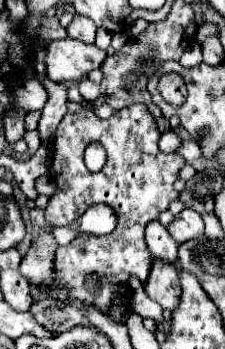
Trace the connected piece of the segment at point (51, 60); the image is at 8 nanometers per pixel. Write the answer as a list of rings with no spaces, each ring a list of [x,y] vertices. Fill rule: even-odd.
[[[63,38],[55,40],[47,48],[47,76],[53,82],[71,82],[79,80],[91,70],[99,68],[105,60],[105,52],[95,44],[85,44],[79,40]]]

